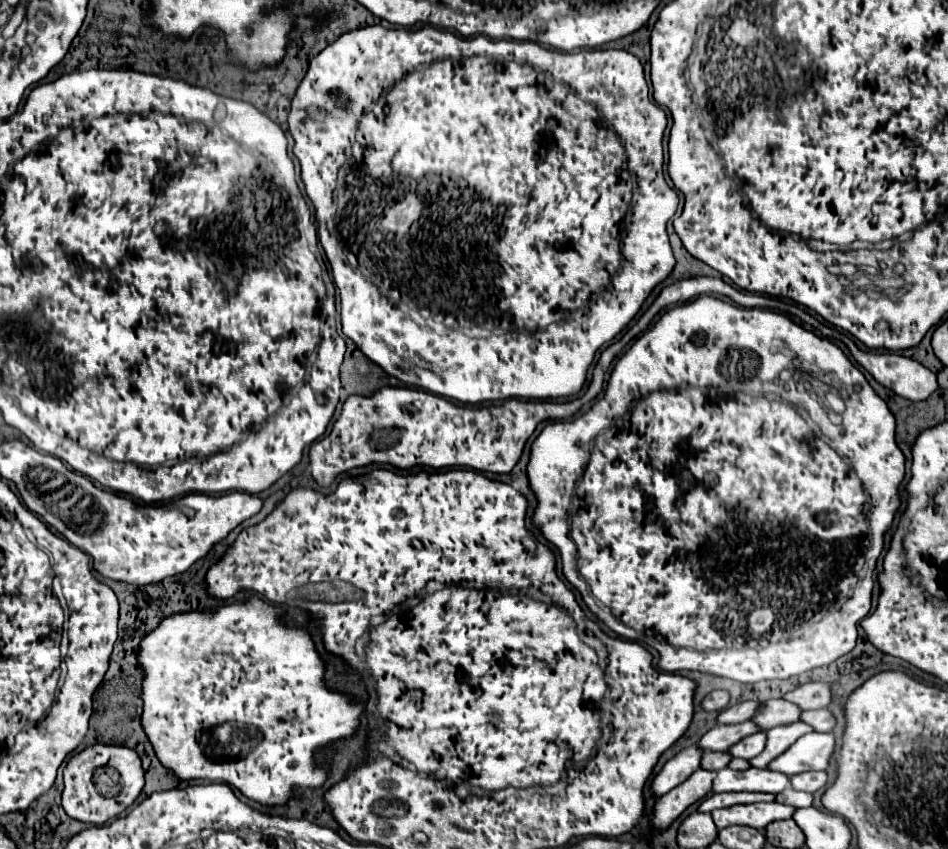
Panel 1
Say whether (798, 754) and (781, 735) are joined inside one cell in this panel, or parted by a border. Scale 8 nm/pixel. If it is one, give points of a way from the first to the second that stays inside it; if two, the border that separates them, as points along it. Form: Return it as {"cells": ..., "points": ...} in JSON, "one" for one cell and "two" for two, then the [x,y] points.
{"cells":"two","points":[[775,758],[778,758],[780,754],[785,754],[786,750],[789,750],[790,746],[793,746],[794,742],[798,741],[798,738],[806,734]]}

